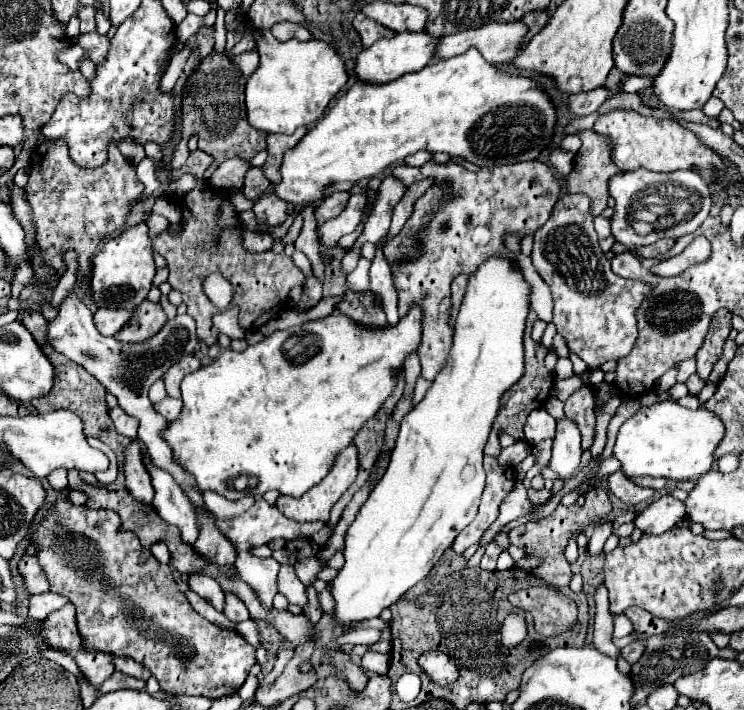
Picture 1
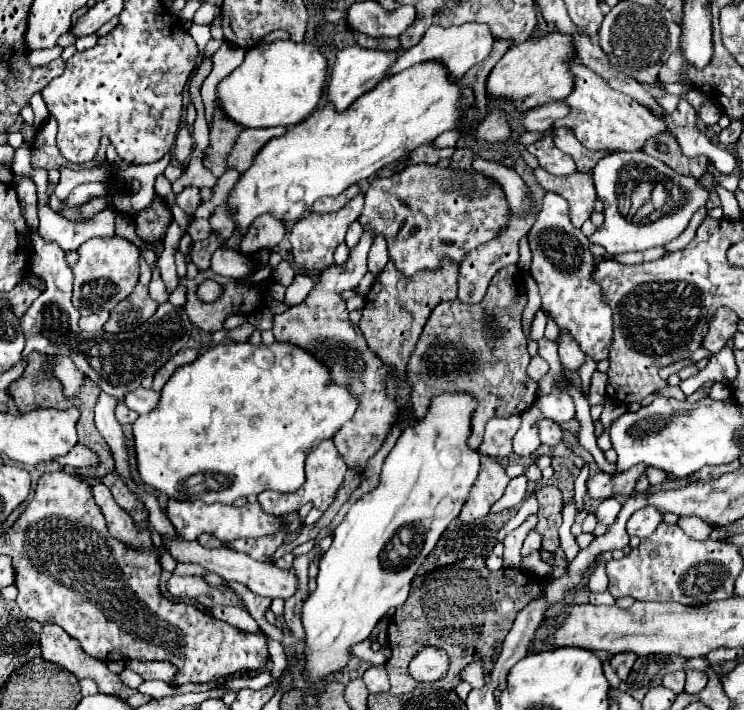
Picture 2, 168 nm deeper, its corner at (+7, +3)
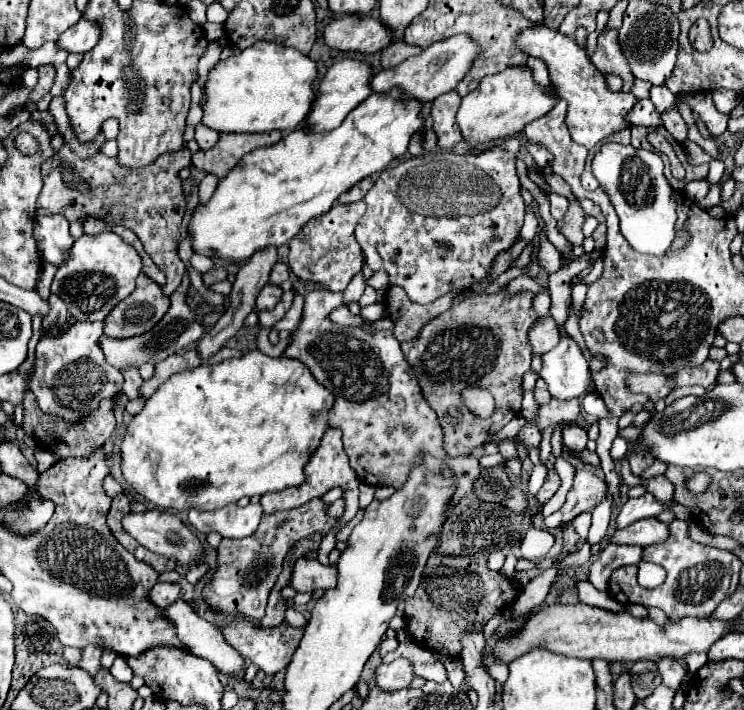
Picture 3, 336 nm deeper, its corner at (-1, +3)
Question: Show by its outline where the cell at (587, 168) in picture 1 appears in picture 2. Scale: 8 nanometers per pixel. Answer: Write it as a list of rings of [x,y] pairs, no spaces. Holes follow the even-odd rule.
[[[535,169],[533,173],[537,177],[537,183],[545,191],[553,191],[567,199],[573,227],[579,229],[591,217],[593,203],[597,199],[591,175],[575,173],[575,175],[567,175],[567,177],[555,177],[555,175],[547,173],[545,169]]]

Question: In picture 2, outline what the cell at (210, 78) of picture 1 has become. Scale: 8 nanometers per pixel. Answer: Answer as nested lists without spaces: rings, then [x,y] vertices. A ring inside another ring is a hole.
[[[217,107],[215,111],[215,121],[211,127],[211,143],[205,151],[203,163],[205,167],[215,175],[221,177],[225,173],[223,169],[223,157],[227,157],[227,153],[231,151],[231,145],[235,143],[235,137],[241,133],[241,125],[235,125],[233,121],[227,121],[227,117],[223,117],[223,111]]]

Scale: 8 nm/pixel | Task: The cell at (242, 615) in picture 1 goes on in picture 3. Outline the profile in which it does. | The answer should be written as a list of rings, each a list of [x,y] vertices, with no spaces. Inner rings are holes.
[[[201,563],[201,565],[191,565],[191,569],[189,569],[189,573],[185,575],[185,579],[191,583],[191,585],[195,585],[205,573],[207,573],[207,569],[209,569],[209,563]]]

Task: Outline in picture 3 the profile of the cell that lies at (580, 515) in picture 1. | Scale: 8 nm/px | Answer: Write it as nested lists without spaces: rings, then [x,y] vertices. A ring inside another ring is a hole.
[[[551,469],[551,471],[549,471],[549,475],[547,475],[545,485],[541,487],[541,491],[539,491],[539,495],[537,495],[539,503],[547,503],[547,501],[557,493],[559,485],[561,485],[561,479],[559,479],[559,475],[555,473],[555,469]]]

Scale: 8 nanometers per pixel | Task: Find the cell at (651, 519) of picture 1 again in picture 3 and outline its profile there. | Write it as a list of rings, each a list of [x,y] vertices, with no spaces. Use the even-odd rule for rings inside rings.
[[[645,517],[635,521],[633,525],[629,525],[627,529],[615,531],[615,535],[611,537],[613,543],[629,543],[629,545],[655,545],[655,543],[663,543],[669,535],[669,529],[663,521],[659,521],[657,517]]]

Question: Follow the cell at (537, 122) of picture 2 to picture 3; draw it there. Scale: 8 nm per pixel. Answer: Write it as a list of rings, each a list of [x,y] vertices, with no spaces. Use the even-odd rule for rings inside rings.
[[[517,133],[479,155],[435,151],[385,169],[367,193],[367,213],[359,219],[355,229],[355,239],[365,253],[367,265],[373,271],[387,271],[391,285],[401,285],[411,301],[423,305],[433,303],[453,289],[469,289],[473,281],[483,279],[495,255],[507,251],[517,241],[523,227],[525,203],[519,193],[521,185],[515,169],[521,145]]]

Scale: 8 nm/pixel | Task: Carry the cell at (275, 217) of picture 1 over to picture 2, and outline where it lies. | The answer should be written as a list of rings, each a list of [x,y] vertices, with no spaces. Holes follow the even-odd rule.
[[[257,217],[247,231],[247,237],[241,239],[241,253],[253,255],[261,249],[273,249],[285,235],[285,225],[281,221],[275,221],[273,217]]]

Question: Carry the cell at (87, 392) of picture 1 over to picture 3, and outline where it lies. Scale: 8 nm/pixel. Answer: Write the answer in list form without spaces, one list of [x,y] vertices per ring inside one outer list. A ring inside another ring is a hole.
[[[27,389],[25,397],[23,397],[23,409],[25,409],[25,417],[23,417],[23,431],[33,437],[39,445],[43,445],[45,449],[51,449],[53,453],[57,453],[59,457],[89,457],[91,453],[95,453],[99,447],[103,447],[103,443],[111,437],[113,429],[115,429],[115,417],[113,417],[113,401],[101,401],[99,409],[95,409],[95,413],[89,413],[87,417],[83,417],[83,421],[79,421],[77,425],[71,425],[69,421],[63,421],[61,417],[55,415],[47,415],[39,409],[39,405],[35,405],[35,395]]]

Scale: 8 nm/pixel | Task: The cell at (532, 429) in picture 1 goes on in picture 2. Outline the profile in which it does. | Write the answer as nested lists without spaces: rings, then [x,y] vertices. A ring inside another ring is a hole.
[[[543,419],[539,423],[539,437],[541,437],[541,443],[549,445],[549,447],[555,447],[555,445],[563,443],[561,427],[557,427],[551,419]]]

